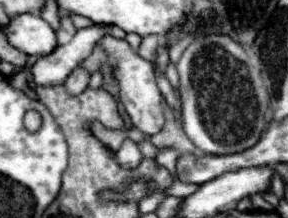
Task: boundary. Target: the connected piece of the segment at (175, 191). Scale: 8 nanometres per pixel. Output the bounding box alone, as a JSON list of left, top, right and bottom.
[167,181,199,199]

